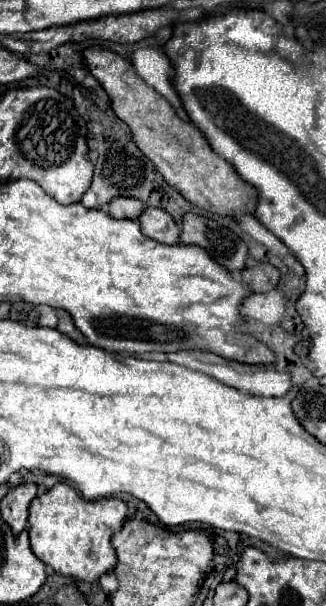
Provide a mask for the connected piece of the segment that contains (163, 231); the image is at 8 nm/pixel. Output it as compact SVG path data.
M146 209L140 217L138 223L142 227L142 233L148 239L154 239L158 243L166 245L176 245L180 237L180 227L174 223L174 219L162 211L162 209Z

